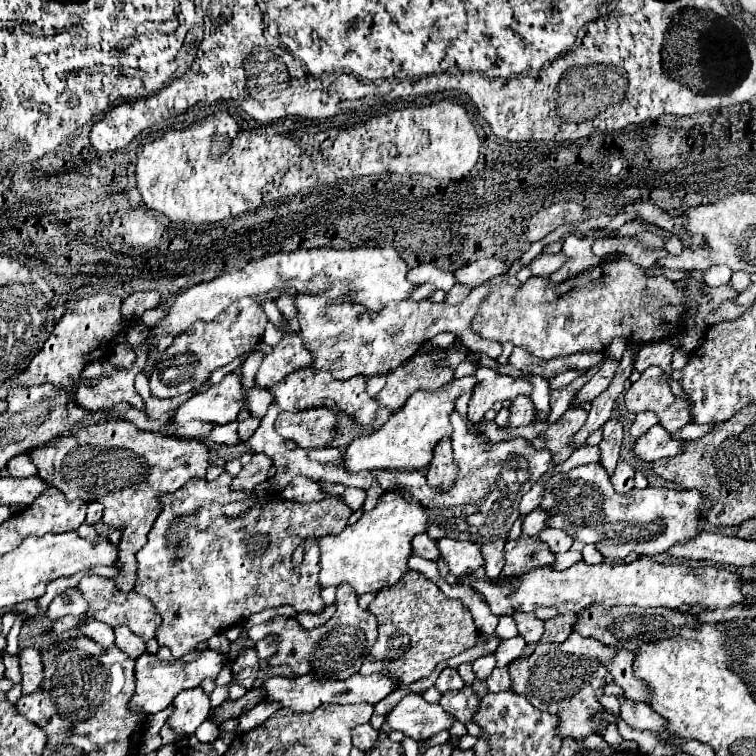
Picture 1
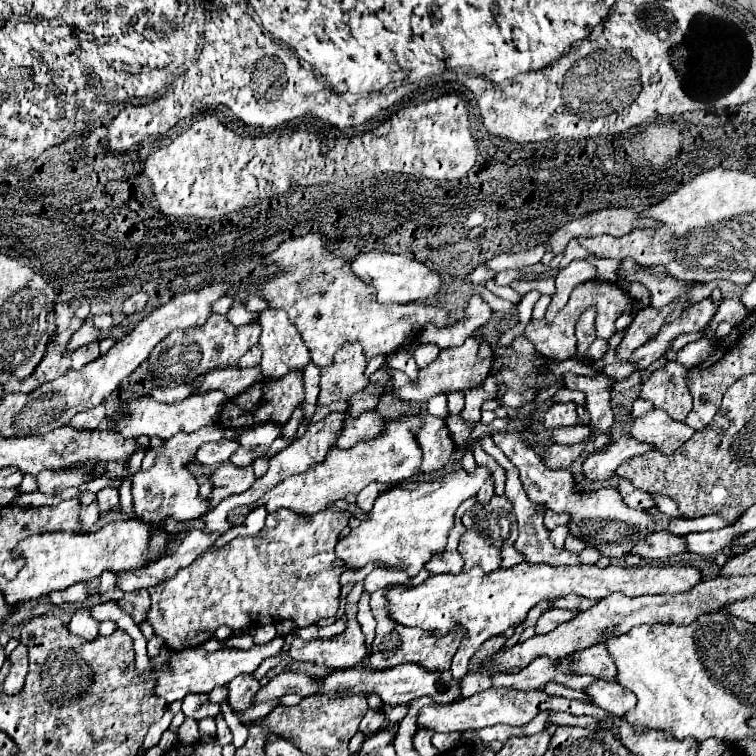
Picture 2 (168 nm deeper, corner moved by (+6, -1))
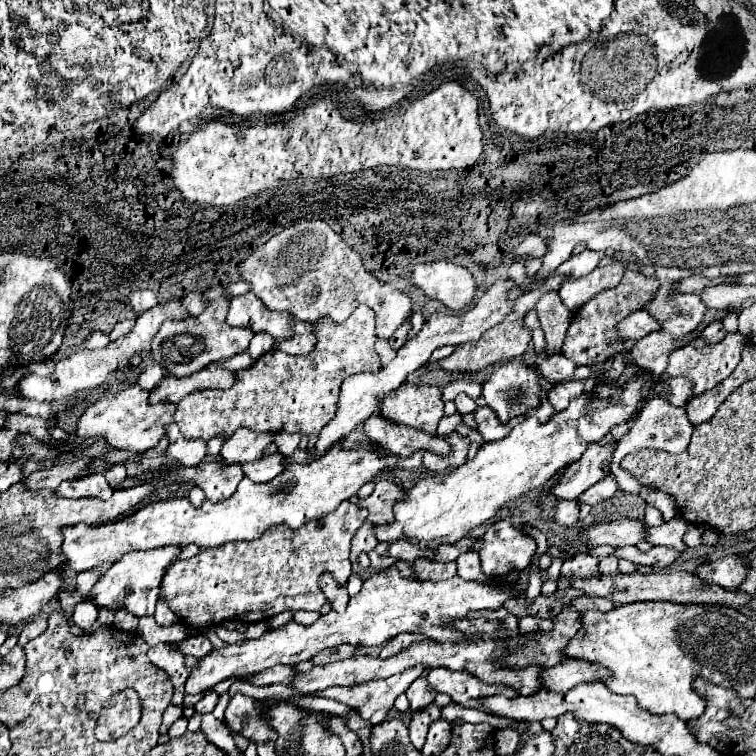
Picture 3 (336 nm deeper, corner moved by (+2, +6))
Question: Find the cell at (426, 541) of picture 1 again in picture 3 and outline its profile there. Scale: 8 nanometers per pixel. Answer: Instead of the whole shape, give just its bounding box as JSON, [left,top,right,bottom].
[457,551,499,583]

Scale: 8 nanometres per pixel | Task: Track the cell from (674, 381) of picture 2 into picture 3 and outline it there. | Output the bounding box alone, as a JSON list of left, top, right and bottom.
[667,333,747,395]

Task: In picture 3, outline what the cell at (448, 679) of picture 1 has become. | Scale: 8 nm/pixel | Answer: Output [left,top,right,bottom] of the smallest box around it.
[185,567,529,693]

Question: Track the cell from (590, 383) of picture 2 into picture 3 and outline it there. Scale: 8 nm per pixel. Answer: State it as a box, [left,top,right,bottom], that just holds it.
[563,269,659,381]

